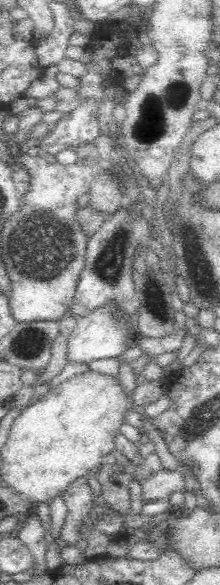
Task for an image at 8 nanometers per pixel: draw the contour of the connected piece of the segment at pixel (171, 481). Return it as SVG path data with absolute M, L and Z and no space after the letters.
M162 470L154 473L141 482L143 489L140 496L140 504L148 504L158 498L169 497L172 493L182 490L184 479L176 471Z

